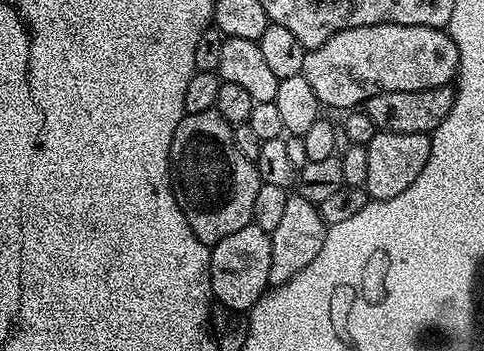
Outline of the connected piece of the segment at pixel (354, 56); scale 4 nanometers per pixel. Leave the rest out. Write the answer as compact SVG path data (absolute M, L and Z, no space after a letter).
M378 23L368 27L354 27L339 31L325 45L312 47L303 62L305 81L317 93L320 104L327 107L355 109L366 104L369 97L390 91L424 91L448 86L456 78L459 69L459 50L446 30L421 25L397 25Z

